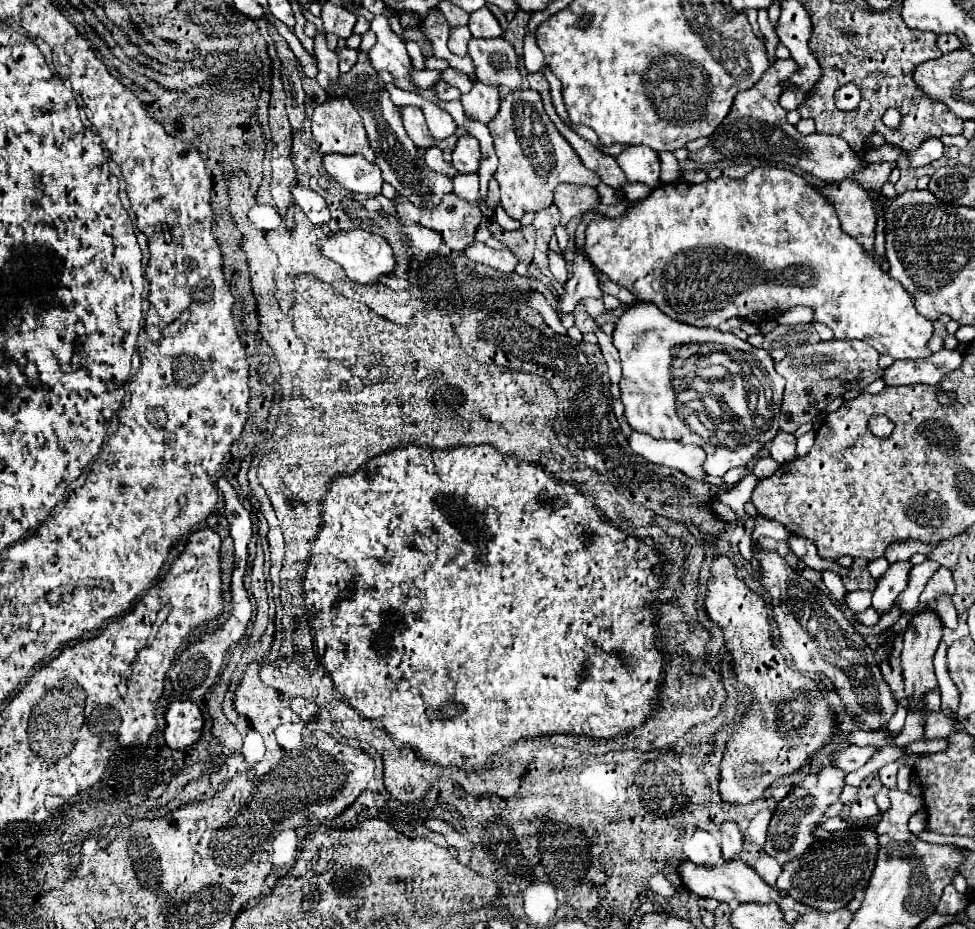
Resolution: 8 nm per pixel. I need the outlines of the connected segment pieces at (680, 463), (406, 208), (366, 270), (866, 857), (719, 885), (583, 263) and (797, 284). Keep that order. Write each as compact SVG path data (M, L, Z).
M632 431L630 447L650 463L674 467L696 481L702 481L706 477L702 469L706 453L698 445L684 445L680 441L660 441L646 433Z
M454 193L446 195L446 197L442 199L442 205L436 205L436 207L432 207L430 211L420 209L420 207L416 207L416 205L410 205L410 201L406 201L406 197L400 197L400 199L396 201L396 209L398 209L400 219L404 219L404 221L414 221L414 223L418 223L418 225L422 225L422 227L428 227L428 229L436 231L438 235L442 235L444 243L446 243L450 249L456 249L456 251L462 251L462 249L466 249L470 243L474 243L474 233L476 233L482 217L484 217L478 203L464 201L464 199L460 199L458 195L454 195Z
M364 229L340 231L336 235L330 235L326 239L320 239L318 241L318 251L324 257L328 257L330 261L342 265L344 273L348 275L348 279L352 279L356 283L366 283L366 285L378 283L380 277L382 275L388 275L394 269L394 265L396 265L390 245L380 235L374 235L374 233L364 231Z
M844 829L832 833L828 839L818 839L810 849L792 861L786 861L778 877L778 891L790 895L792 899L814 907L818 911L844 909L856 891L862 891L876 867L878 855L878 835L858 833L858 829Z
M732 859L728 863L722 863L722 865L712 865L712 867L704 867L704 865L694 865L692 861L684 861L678 865L676 873L680 875L680 881L682 881L682 887L692 893L692 895L698 895L698 897L710 897L710 899L716 899L716 901L722 901L722 903L740 903L740 901L778 901L778 891L770 889L762 879L760 875L750 869L744 861L740 859Z
M576 253L576 259L574 259L574 273L572 277L566 281L564 285L564 295L558 297L558 305L556 305L556 311L560 315L570 315L574 313L576 305L586 299L586 297L596 297L596 299L602 299L602 291L598 287L598 279L596 275L592 273L592 267L590 263L580 255Z
M756 167L750 171L744 179L728 179L720 177L714 181L706 183L686 183L686 181L672 181L672 183L662 183L658 185L650 197L638 203L630 203L628 209L618 215L618 217L600 217L598 221L592 221L586 229L586 253L594 267L598 267L604 275L608 275L610 281L630 289L638 301L644 303L654 303L662 313L666 313L672 319L678 319L682 323L694 325L694 327L720 327L726 323L730 317L740 317L744 321L752 323L766 323L782 315L786 309L794 305L806 305L814 309L814 321L816 323L826 323L838 339L860 339L870 343L878 353L888 353L894 359L924 359L930 357L932 351L928 349L928 341L934 333L934 325L930 319L922 317L916 307L914 299L910 293L898 285L888 273L884 273L870 257L866 257L862 245L858 245L850 235L846 235L840 227L838 215L834 205L820 193L816 191L804 177L788 171L788 169L778 169L778 167Z

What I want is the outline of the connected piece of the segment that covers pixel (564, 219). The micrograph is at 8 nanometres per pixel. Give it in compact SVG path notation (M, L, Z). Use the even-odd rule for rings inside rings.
M558 185L554 189L552 203L560 211L560 223L566 227L572 217L600 205L600 197L596 189L588 185Z

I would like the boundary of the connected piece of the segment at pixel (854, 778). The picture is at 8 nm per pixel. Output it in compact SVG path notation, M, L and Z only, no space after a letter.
M888 744L879 747L877 752L868 761L866 765L858 769L858 771L850 773L850 775L846 777L846 783L850 783L850 785L856 785L856 787L858 787L862 779L865 779L870 774L878 773L881 767L890 762L895 762L897 759L902 757L903 754L904 754L903 746L899 747Z

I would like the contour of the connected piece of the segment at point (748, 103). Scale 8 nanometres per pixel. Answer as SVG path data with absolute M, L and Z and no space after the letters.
M778 59L764 75L754 89L738 93L734 99L734 109L730 111L730 117L722 121L722 125L716 129L716 133L710 137L708 145L700 151L694 151L688 155L688 159L696 163L718 163L724 159L736 159L736 157L758 157L766 159L770 163L786 163L792 167L802 169L808 175L814 175L818 179L824 179L828 183L838 183L846 179L848 175L854 175L854 179L868 191L874 189L880 193L880 187L888 181L894 163L872 163L864 165L860 155L856 155L846 141L840 137L826 137L826 135L800 135L794 125L786 121L786 111L780 107L778 99L782 93L782 81L790 79L798 71L798 65L794 59Z

